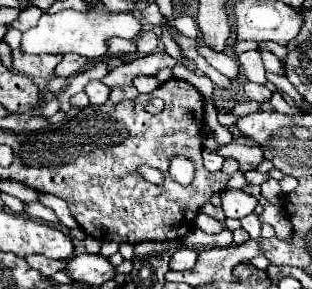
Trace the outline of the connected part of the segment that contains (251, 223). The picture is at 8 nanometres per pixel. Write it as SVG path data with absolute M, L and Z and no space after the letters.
M249 213L247 217L241 219L241 227L251 235L251 239L257 239L261 235L261 223L255 213Z

